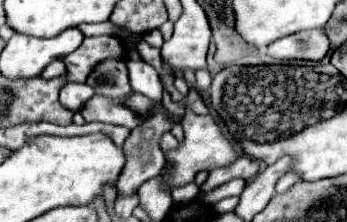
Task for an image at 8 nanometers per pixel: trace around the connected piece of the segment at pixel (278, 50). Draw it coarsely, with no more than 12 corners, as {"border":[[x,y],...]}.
{"border":[[320,28],[272,42],[266,54],[278,60],[322,60],[328,36]]}

